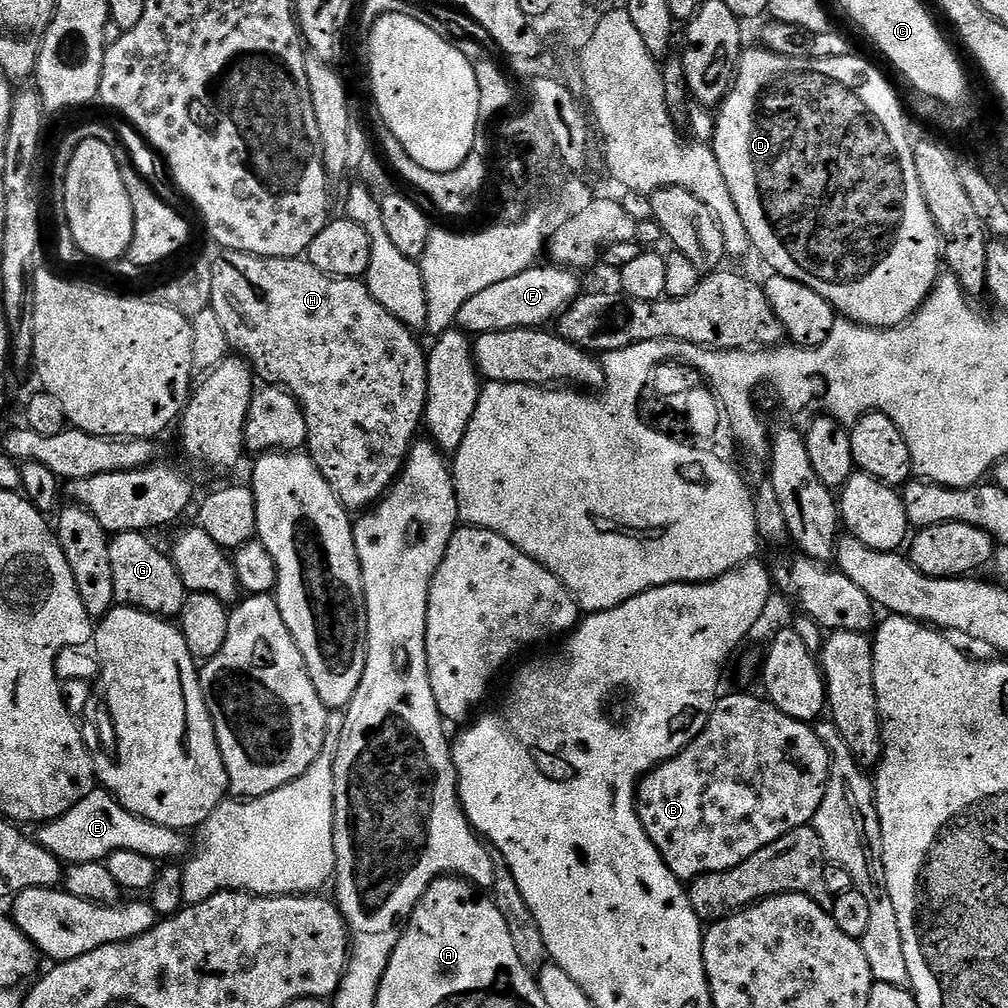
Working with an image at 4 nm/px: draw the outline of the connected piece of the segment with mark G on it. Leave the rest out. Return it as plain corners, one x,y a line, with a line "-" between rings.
118,532
109,539
116,604
149,612
151,616
179,617
190,593
184,587
171,555
165,549
163,552
150,537
143,532

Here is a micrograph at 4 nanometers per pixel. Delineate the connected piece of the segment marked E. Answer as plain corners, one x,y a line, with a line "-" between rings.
93,790
90,794
86,794
86,798
82,798
82,802
78,802
78,806
74,806
66,814
62,814
62,818
39,825
38,832
40,832
38,833
40,845
46,850
50,850
50,854
54,854
68,866
86,862
104,862
116,852
142,854
157,862
176,862
181,859
179,856
187,857
190,852
188,840
184,837
187,835
182,834
181,829
158,826
154,822
136,816
130,810
123,808
107,790

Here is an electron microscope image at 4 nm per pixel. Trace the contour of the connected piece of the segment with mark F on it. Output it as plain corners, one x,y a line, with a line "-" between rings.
533,266
514,274
514,278
502,278
494,286
486,286
474,298
470,298
458,310
455,327
475,338
482,334
514,330
515,328
543,329
551,325
566,311
577,296
581,295
580,280
575,271
559,266
539,268

